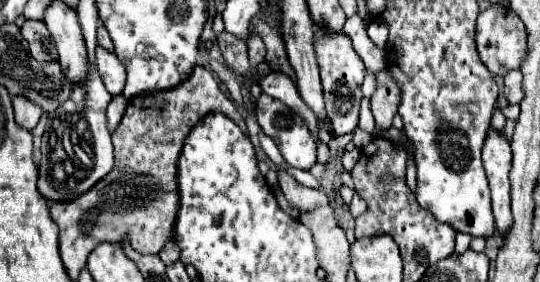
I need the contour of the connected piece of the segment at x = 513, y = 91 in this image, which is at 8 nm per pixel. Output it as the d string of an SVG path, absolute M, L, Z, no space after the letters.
M509 71L505 75L505 95L507 95L509 103L519 103L523 99L521 79L523 79L523 75L519 71Z

